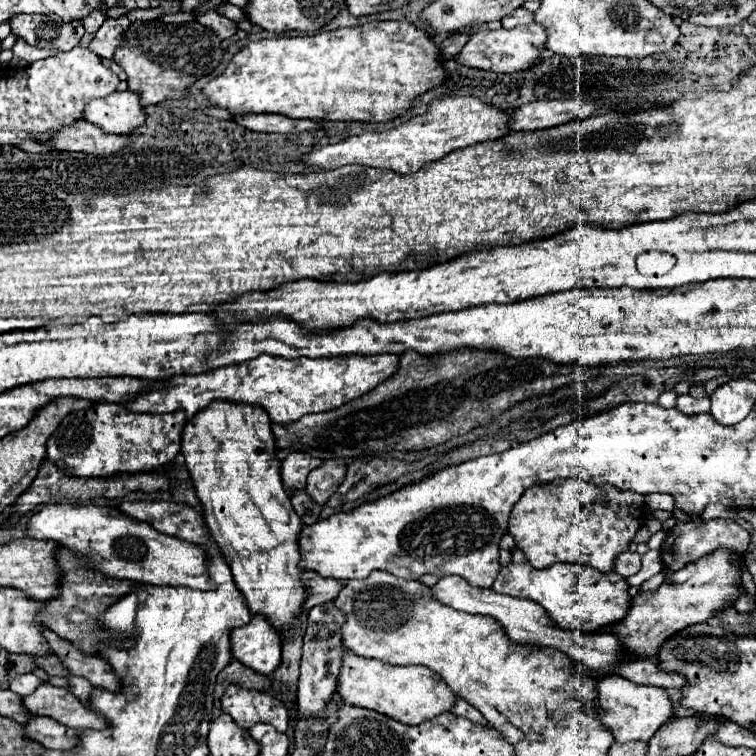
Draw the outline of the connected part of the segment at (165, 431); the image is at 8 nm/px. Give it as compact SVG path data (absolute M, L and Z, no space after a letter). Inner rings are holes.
M96 402L86 410L68 414L60 428L48 440L48 458L66 474L80 478L108 478L120 472L146 472L170 464L180 452L180 434L184 430L184 412L176 414L140 414L122 404Z

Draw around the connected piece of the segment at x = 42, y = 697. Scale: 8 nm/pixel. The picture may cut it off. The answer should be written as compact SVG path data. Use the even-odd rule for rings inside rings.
M42 684L34 694L24 698L24 704L36 716L48 716L68 728L76 730L102 730L108 726L102 714L80 704L80 700L66 688ZM74 700L74 706L72 706Z

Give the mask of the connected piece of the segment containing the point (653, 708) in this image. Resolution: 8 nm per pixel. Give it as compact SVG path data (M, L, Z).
M620 676L598 680L598 718L614 734L616 742L648 742L676 714L670 696L664 688L642 686Z

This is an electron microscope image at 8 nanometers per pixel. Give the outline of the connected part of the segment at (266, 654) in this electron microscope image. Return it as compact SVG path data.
M252 618L250 624L233 630L230 639L233 657L244 666L264 676L278 668L282 638L264 618Z

